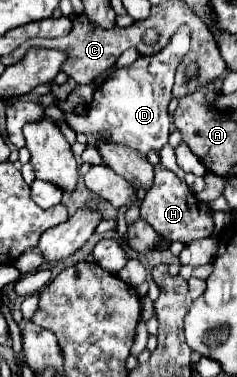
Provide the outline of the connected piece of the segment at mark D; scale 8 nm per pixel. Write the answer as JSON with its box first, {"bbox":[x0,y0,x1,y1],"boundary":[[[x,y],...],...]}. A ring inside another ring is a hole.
{"bbox":[63,26,189,154],"boundary":[[[183,26],[171,40],[171,44],[153,56],[141,56],[131,66],[117,70],[107,82],[95,90],[95,98],[87,108],[85,118],[69,118],[63,112],[65,122],[75,132],[83,132],[89,138],[89,146],[95,146],[97,136],[107,138],[115,144],[125,144],[143,154],[149,150],[161,150],[169,138],[169,114],[167,106],[171,102],[171,88],[177,64],[189,52],[189,32]]]}

